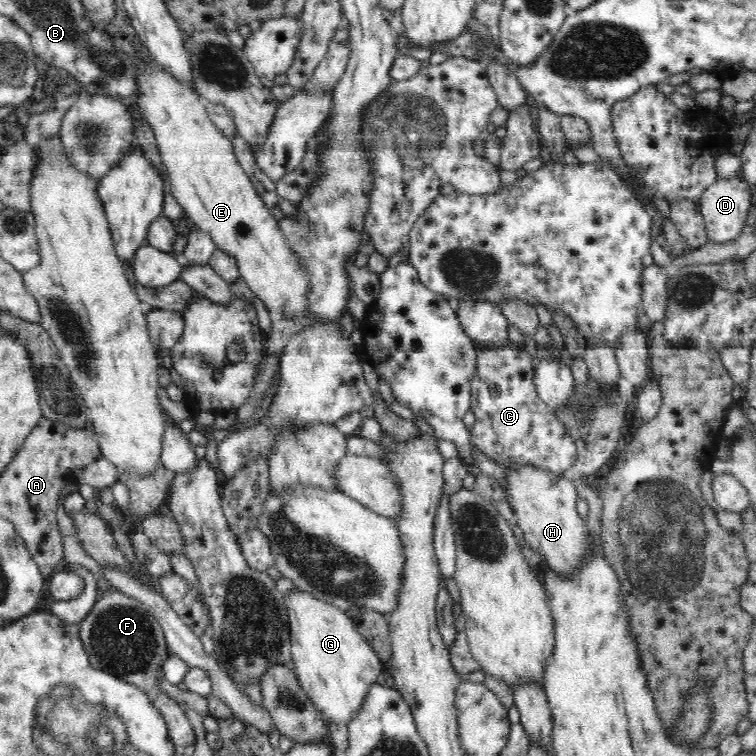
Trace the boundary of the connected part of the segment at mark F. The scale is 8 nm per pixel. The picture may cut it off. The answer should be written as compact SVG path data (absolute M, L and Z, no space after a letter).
M110 586L103 594L98 594L95 608L86 620L79 623L78 628L91 665L137 686L148 694L152 704L164 717L170 742L178 751L196 744L196 734L188 721L186 710L157 686L156 668L161 666L168 656L162 627L135 598Z

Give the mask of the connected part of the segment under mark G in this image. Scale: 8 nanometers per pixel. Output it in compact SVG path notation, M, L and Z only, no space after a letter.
M300 589L286 596L291 637L291 667L304 694L315 703L327 723L348 724L360 710L369 687L383 672L383 663L355 627L353 617L323 599Z

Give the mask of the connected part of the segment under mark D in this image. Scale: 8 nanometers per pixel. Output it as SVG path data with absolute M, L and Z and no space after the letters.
M718 177L701 194L698 203L709 242L720 244L734 240L743 231L748 212L750 212L750 204L752 204L751 185L747 179L740 179L739 177Z

